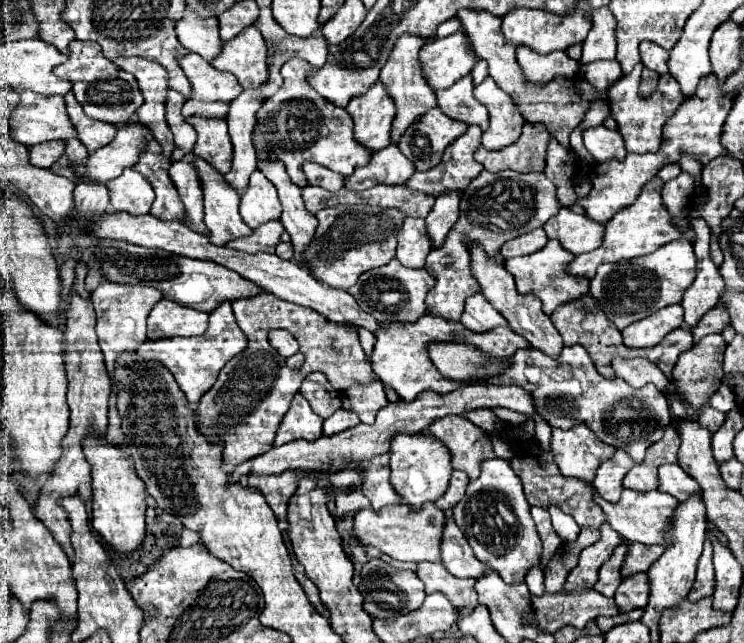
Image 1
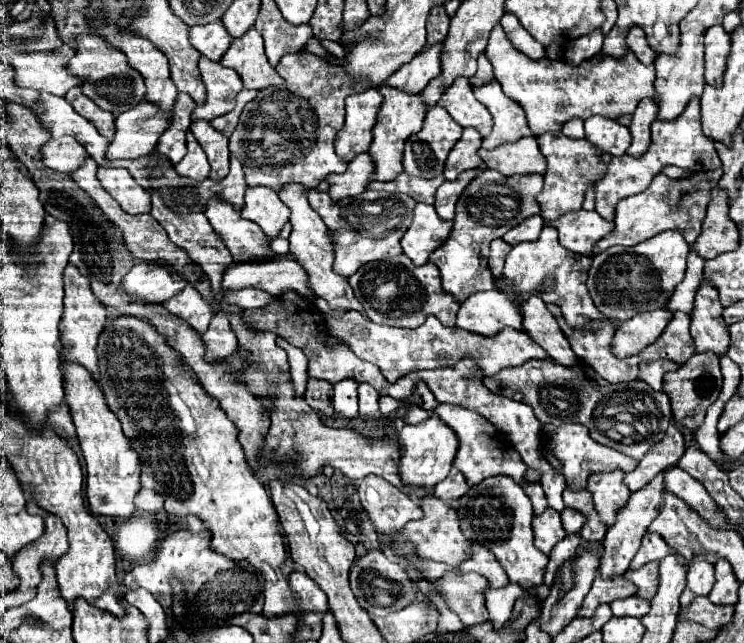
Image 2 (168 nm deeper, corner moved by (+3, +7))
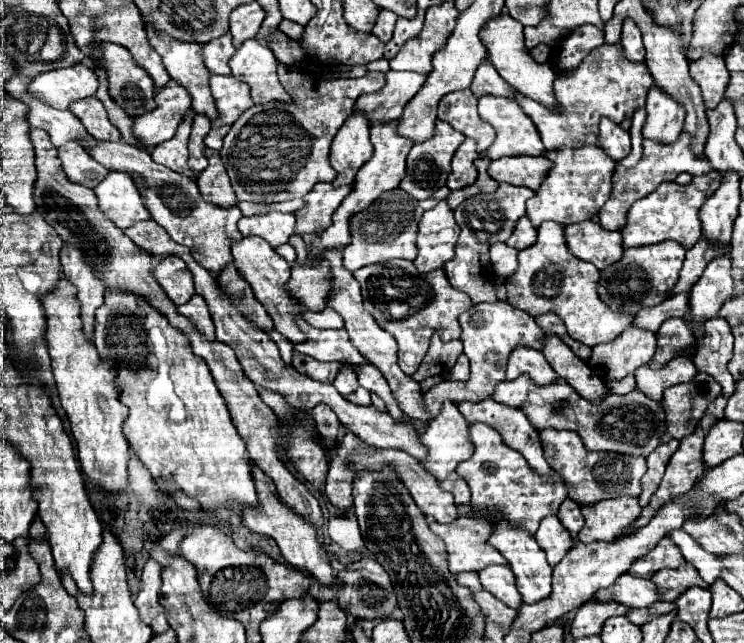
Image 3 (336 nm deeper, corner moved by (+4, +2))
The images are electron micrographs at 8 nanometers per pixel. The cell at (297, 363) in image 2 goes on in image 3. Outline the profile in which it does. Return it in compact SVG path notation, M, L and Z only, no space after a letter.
M270 330L270 332L268 332L268 336L278 344L280 354L282 354L282 360L286 360L286 364L290 364L290 360L292 360L292 350L294 350L292 342L290 342L290 340L286 340L278 330Z

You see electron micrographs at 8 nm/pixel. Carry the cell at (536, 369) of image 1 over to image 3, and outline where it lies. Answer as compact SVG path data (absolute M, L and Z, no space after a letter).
M520 376L512 382L502 382L492 398L500 404L522 410L536 430L556 428L556 430L576 432L582 438L586 450L648 456L660 444L662 432L666 432L662 406L652 398L648 398L646 394L642 394L640 390L632 390L624 396L608 394L600 404L592 404L582 396L578 396L578 392L562 380L550 386L532 386L532 384L534 382L530 382L530 378L526 376Z

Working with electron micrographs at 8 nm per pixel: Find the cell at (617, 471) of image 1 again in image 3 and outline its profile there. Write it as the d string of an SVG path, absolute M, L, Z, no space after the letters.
M614 498L614 500L602 500L594 506L582 506L582 514L584 514L584 528L578 532L578 540L580 542L598 542L598 540L604 540L604 542L614 542L622 532L626 532L632 522L640 516L642 508L638 504L638 498Z

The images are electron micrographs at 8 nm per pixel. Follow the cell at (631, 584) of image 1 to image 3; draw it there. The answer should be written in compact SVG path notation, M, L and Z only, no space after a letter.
M684 564L678 570L660 570L652 576L652 580L656 582L658 592L662 594L662 600L668 602L674 602L680 594L684 594L692 586L708 588L708 584L700 578L700 574L690 564Z

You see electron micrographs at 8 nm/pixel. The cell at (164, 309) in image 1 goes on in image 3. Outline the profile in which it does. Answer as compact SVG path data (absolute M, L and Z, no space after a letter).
M196 294L190 302L178 306L178 312L182 316L190 318L190 322L194 322L194 326L198 326L198 330L202 330L202 334L206 338L210 338L210 342L216 340L216 336L214 336L214 322L212 322L212 316L208 312L208 304L206 304L206 300L202 296Z

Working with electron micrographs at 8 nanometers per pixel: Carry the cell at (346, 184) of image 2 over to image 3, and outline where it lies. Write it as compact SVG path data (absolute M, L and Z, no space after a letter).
M320 182L316 184L306 196L304 206L294 212L296 216L296 228L294 232L298 236L304 234L318 234L318 230L326 230L332 224L334 210L342 204L342 200L350 194L352 186L340 186L334 188L332 184Z

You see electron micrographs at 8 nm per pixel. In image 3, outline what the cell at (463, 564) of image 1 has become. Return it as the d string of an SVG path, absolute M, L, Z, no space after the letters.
M488 566L480 572L482 586L502 600L506 606L518 610L522 606L522 596L516 588L516 576L510 566Z

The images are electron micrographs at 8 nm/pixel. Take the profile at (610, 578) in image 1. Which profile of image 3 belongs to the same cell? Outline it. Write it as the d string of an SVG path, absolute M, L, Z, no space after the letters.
M696 426L696 430L690 436L680 440L680 448L670 458L666 474L664 474L656 494L652 496L652 502L646 508L642 508L640 518L630 526L628 532L636 530L640 526L646 526L654 518L654 514L660 510L664 500L668 502L670 498L686 494L696 484L696 480L704 474L702 442L704 442L704 430L700 426Z

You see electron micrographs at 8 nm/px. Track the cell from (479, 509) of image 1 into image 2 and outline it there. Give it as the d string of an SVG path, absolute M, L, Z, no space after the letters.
M493 475L483 479L457 501L457 515L463 535L469 541L475 541L489 549L503 565L511 583L527 585L529 589L543 583L543 573L549 557L533 545L533 507L519 483L511 481L511 477L507 475Z

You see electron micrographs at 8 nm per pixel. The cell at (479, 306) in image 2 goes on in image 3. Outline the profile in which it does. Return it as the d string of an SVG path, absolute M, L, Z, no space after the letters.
M482 302L472 306L468 312L460 316L462 326L462 344L464 354L470 358L470 378L466 382L454 382L444 380L436 386L432 386L426 394L426 410L430 410L432 416L436 416L442 408L444 400L452 402L482 402L482 398L490 398L494 394L494 388L506 380L506 362L510 352L516 346L528 346L534 350L542 350L542 330L534 322L532 316L526 312L510 306L508 302Z

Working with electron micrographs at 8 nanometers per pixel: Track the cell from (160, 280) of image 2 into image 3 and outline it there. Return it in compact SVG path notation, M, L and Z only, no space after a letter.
M178 256L162 258L160 266L154 268L154 276L164 286L166 294L176 306L186 304L196 294L192 272L188 270L186 262L182 262L182 258Z

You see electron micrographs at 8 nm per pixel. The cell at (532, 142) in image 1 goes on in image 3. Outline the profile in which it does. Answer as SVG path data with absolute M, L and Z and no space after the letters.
M510 156L494 160L490 164L490 176L500 184L508 182L514 186L526 186L530 190L538 190L550 168L552 162L548 158Z

